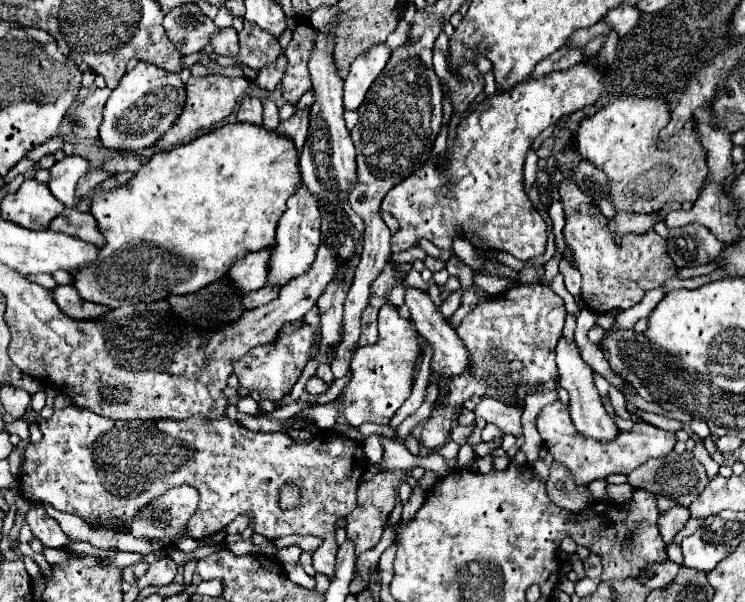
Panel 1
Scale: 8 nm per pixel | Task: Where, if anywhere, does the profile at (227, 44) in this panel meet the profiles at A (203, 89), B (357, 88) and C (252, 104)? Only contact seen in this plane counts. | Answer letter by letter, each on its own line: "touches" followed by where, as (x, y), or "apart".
A: apart
B: apart
C: apart

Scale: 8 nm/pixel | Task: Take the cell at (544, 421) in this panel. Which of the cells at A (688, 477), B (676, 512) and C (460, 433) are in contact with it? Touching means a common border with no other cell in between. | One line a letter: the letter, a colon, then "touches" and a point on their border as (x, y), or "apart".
A: touches (650, 459)
B: apart
C: apart

